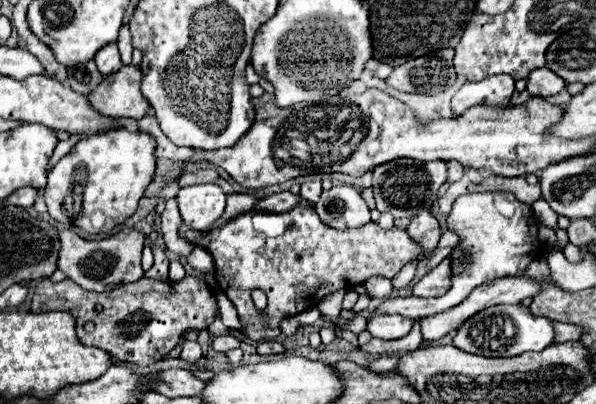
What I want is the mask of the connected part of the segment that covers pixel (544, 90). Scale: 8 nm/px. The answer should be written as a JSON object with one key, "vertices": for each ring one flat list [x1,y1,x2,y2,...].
{"vertices":[[540,67,536,71,532,71,530,79,528,79,528,87,526,91,534,97,550,97,550,95,556,95,560,93,562,89,566,87,564,79,560,79,558,75,552,75,552,71,548,71,546,67]]}

